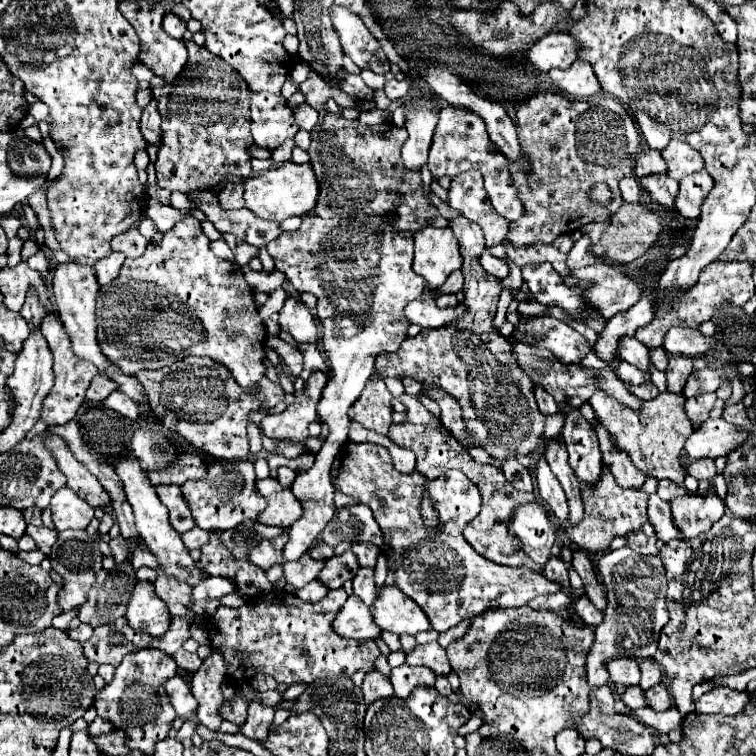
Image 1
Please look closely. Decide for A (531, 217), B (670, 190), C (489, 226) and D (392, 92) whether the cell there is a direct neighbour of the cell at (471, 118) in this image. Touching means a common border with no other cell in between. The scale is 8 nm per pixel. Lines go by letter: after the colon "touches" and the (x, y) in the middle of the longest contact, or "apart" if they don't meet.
A: touches (517, 194)
B: apart
C: touches (485, 190)
D: apart

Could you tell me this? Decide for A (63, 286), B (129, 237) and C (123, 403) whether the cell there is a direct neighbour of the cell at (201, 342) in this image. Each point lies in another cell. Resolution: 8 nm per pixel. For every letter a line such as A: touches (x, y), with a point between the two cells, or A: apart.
A: touches (98, 340)
B: touches (141, 255)
C: apart

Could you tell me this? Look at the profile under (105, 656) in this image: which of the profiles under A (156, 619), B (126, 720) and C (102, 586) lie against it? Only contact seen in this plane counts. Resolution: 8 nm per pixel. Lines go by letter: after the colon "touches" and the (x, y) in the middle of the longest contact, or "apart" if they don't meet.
A: touches (141, 629)
B: touches (135, 651)
C: touches (104, 624)

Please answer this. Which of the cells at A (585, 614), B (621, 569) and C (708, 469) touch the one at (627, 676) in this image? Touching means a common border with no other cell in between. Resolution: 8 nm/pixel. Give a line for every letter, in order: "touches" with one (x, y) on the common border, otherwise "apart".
A: apart
B: touches (610, 660)
C: apart

